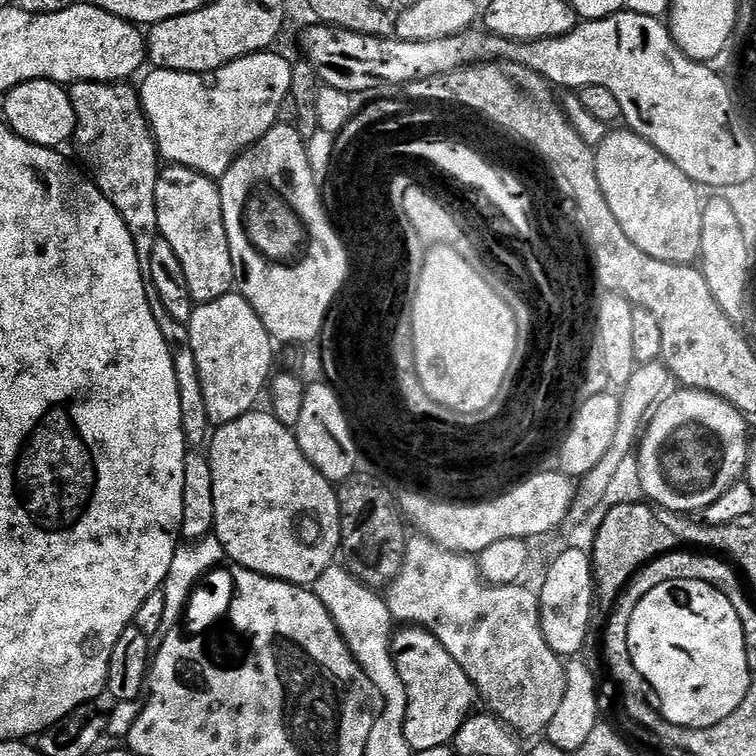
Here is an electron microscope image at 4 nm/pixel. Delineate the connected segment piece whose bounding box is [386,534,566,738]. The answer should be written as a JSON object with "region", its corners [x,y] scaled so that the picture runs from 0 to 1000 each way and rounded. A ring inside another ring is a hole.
{"region":[[[550,706],[546,710],[546,714],[544,710],[534,721],[534,747],[532,749],[532,754],[511,778],[513,806],[516,807],[520,821],[528,823],[534,828],[554,828],[562,836],[567,836],[574,844],[579,844],[579,849],[585,849],[585,854],[590,854],[595,870],[601,870],[601,876],[606,876],[606,881],[611,881],[611,886],[616,886],[622,902],[630,909],[631,922],[638,927],[638,931],[640,926],[642,934],[647,937],[642,938],[655,951],[660,952],[668,963],[676,966],[688,976],[694,976],[693,974],[709,974],[704,976],[718,975],[725,967],[728,955],[733,955],[733,943],[738,940],[738,933],[743,929],[743,918],[749,918],[749,892],[746,890],[749,878],[733,860],[728,860],[728,854],[717,839],[713,787],[705,779],[702,783],[701,779],[693,778],[694,774],[692,771],[671,772],[669,775],[644,772],[635,763],[635,753],[631,742],[623,734],[612,730],[591,730],[590,726],[579,724],[574,716],[567,714],[563,709]]]}

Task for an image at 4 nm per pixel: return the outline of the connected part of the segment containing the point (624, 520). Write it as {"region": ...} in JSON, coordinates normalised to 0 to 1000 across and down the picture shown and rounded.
{"region":[[[844,664],[812,668],[800,680],[788,704],[783,725],[780,724],[787,772],[786,791],[790,803],[792,806],[795,803],[800,810],[813,800],[816,790],[825,782],[832,765],[843,753],[865,737],[890,729],[897,720],[869,676],[856,665]]]}

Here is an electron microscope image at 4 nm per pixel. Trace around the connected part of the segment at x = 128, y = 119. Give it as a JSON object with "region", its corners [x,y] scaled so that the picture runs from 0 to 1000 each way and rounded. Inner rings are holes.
{"region":[[[107,106],[94,112],[93,135],[101,152],[101,201],[106,205],[107,214],[118,222],[115,226],[127,250],[148,269],[156,283],[161,283],[161,294],[167,294],[167,304],[172,304],[172,315],[177,315],[177,331],[183,331],[183,352],[194,362],[198,357],[198,336],[204,336],[204,320],[212,312],[206,282],[206,242],[214,226],[214,213],[206,200],[201,171],[190,155],[185,123],[175,114],[169,108]]]}

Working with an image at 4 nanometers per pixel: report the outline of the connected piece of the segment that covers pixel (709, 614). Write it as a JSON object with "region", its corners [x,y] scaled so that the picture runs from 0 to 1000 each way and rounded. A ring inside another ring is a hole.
{"region":[[[911,767],[876,770],[876,775],[860,780],[860,786],[854,786],[854,791],[849,791],[849,796],[844,796],[844,807],[839,807],[839,812],[833,817],[831,848],[833,849],[833,870],[839,870],[839,881],[844,881],[844,892],[849,892],[849,897],[857,905],[861,919],[865,922],[878,951],[892,960],[942,963],[950,955],[955,955],[958,950],[964,950],[971,939],[976,939],[976,934],[981,934],[981,923],[987,923],[987,918],[992,913],[995,893],[989,880],[991,860],[989,851],[984,847],[981,823],[971,808],[971,802],[966,802],[966,791],[960,791],[960,786],[944,780],[944,775],[939,775],[934,770],[913,770]]]}

